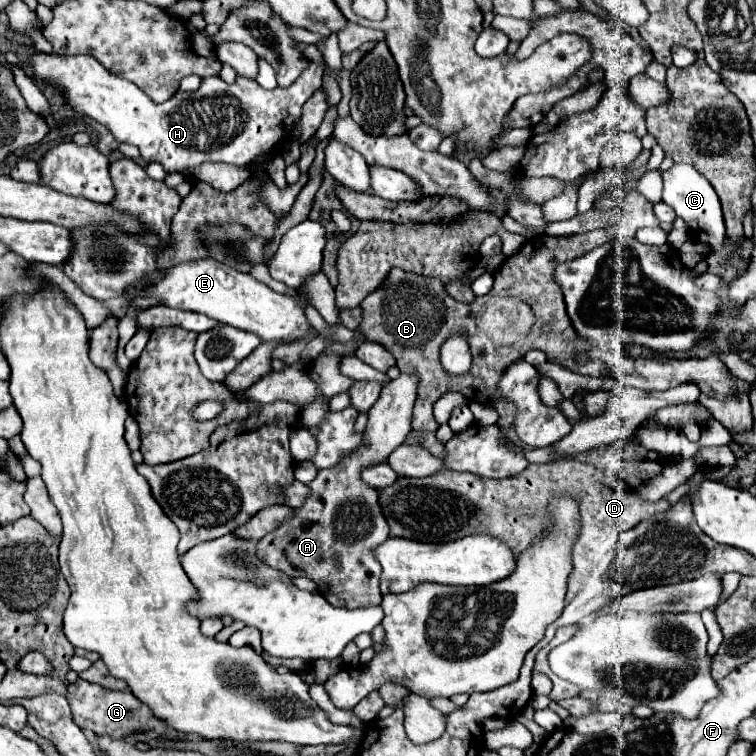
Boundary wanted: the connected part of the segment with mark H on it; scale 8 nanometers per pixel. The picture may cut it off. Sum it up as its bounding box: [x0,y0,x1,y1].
[32,54,324,172]

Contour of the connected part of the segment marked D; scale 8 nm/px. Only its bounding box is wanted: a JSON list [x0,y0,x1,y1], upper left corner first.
[380,458,670,602]

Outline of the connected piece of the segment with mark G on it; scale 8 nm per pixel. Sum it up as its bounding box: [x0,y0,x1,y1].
[66,680,168,738]

